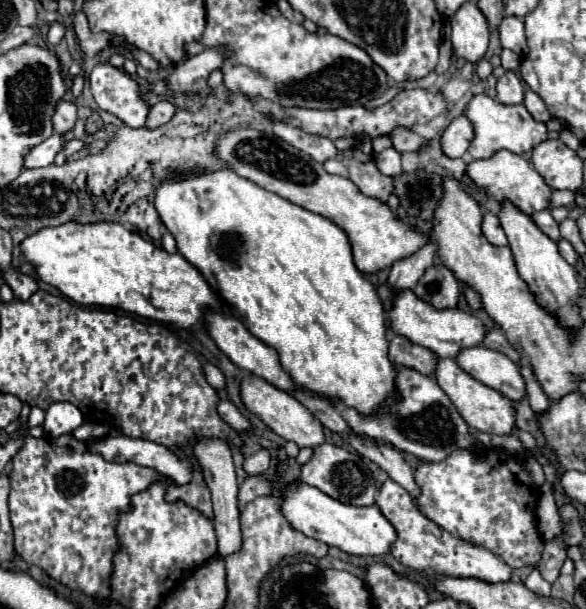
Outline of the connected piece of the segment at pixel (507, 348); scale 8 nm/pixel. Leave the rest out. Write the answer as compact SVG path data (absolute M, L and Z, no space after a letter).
M494 327L492 331L488 331L488 335L486 335L486 339L484 339L482 345L488 347L488 349L496 349L496 351L508 355L512 361L520 363L520 353L518 353L510 343L508 343L508 339L506 339L504 333L500 331L500 327Z

